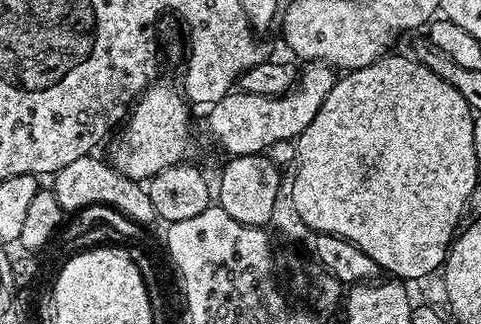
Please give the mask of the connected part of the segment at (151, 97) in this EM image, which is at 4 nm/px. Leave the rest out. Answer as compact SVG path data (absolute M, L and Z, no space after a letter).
M151 84L131 108L128 120L117 134L119 137L109 142L109 164L133 181L145 182L164 171L164 167L172 167L187 160L192 109L185 96L175 86L174 89L170 85Z

